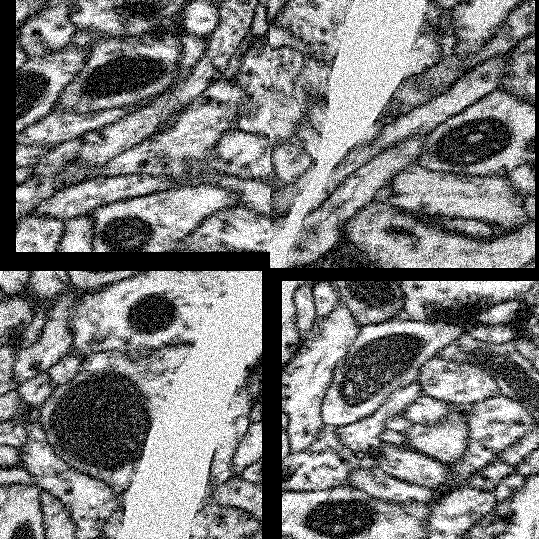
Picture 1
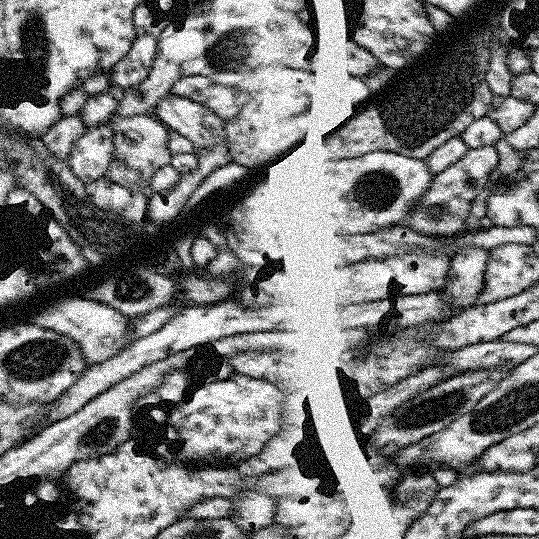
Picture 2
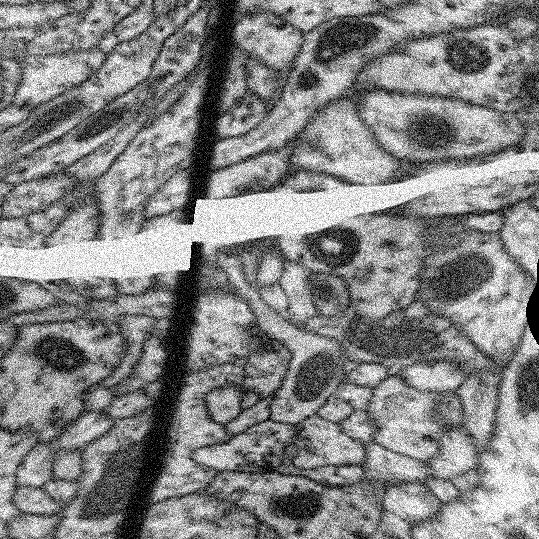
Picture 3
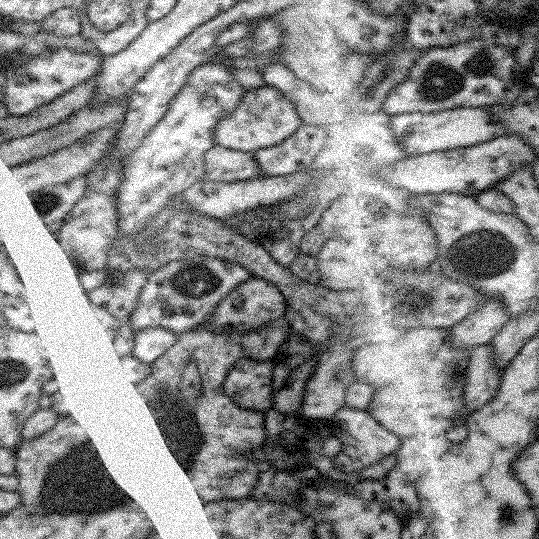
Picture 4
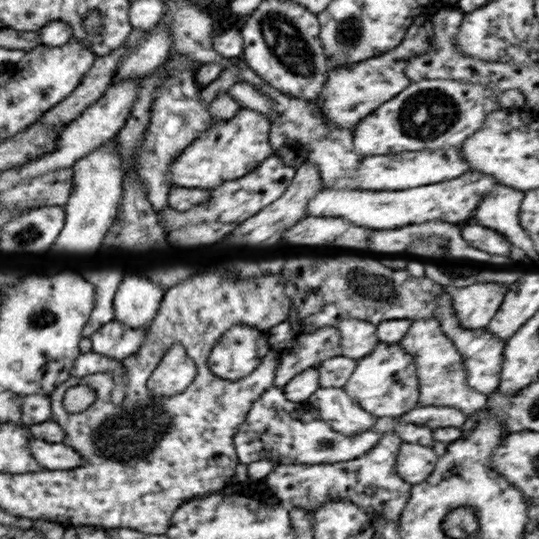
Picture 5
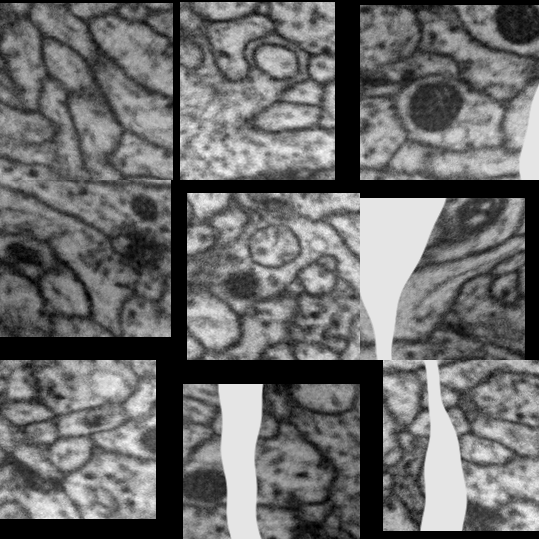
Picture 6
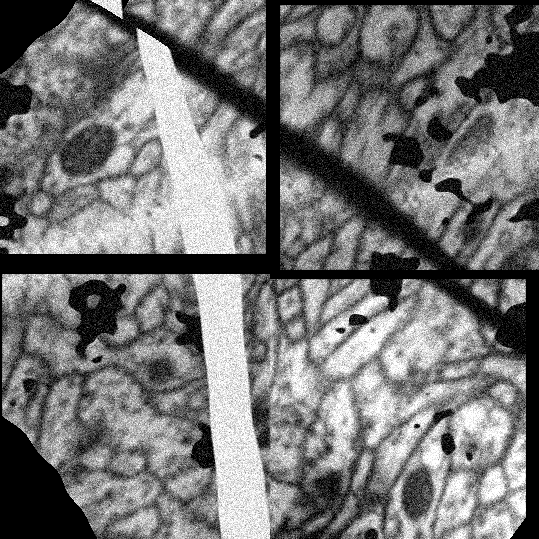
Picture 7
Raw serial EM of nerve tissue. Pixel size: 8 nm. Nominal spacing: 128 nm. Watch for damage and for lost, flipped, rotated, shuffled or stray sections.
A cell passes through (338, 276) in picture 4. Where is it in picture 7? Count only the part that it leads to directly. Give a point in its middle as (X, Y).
(293, 399)

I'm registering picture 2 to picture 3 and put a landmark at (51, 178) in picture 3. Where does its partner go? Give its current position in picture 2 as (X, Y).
(507, 352)

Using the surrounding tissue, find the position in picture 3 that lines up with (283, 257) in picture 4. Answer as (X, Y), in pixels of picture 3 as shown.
(247, 277)

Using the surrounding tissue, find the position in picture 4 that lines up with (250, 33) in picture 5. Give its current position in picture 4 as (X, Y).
(269, 18)

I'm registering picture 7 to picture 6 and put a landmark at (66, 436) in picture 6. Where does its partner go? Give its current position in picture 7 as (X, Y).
(32, 213)

